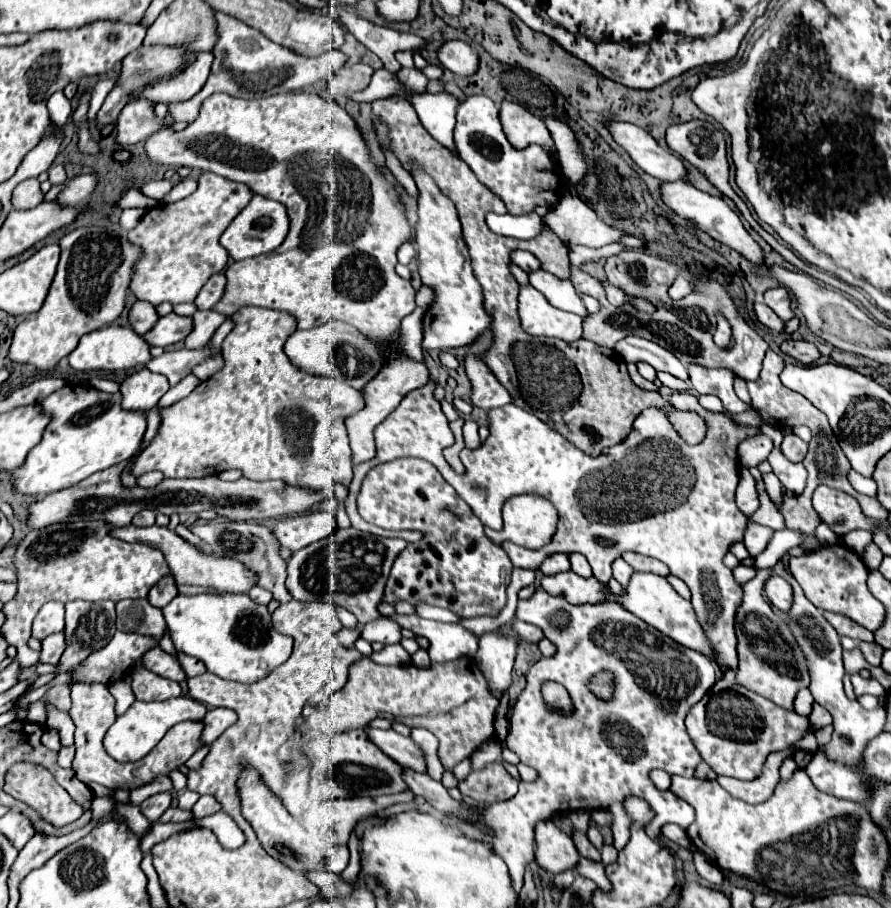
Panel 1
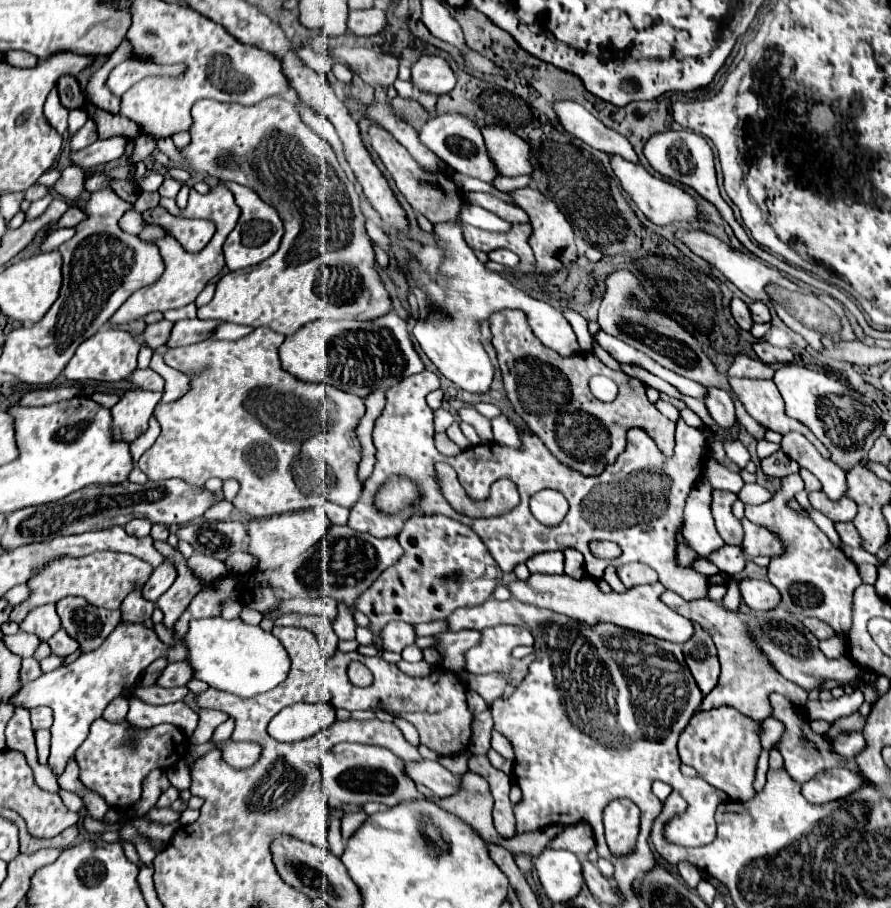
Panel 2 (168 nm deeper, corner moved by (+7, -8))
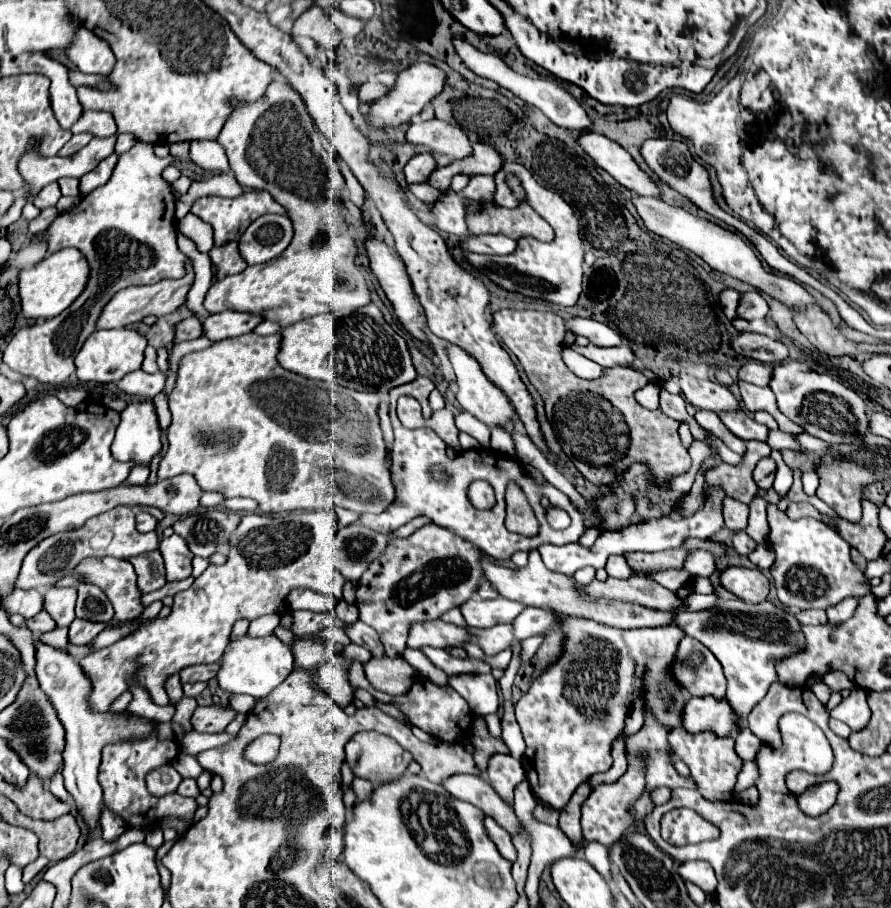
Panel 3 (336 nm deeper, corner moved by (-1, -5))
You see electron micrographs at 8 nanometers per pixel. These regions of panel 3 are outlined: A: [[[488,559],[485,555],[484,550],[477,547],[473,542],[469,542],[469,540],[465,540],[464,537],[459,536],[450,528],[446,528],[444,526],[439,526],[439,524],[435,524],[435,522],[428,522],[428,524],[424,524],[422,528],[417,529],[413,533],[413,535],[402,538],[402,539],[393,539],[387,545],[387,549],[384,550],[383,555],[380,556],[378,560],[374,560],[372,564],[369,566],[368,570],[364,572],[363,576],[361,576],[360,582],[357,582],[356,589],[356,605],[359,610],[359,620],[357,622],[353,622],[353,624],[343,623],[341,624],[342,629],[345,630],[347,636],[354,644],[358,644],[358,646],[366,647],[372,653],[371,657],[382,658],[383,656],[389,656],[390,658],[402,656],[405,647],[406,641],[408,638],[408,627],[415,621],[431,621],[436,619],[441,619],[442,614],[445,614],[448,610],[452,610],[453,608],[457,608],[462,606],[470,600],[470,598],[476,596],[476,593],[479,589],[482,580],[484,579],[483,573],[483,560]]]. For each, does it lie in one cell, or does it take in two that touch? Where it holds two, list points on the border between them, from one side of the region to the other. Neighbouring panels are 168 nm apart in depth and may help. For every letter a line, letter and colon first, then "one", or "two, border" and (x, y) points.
A: two, border (359, 620), (367, 623), (375, 630), (385, 655)

